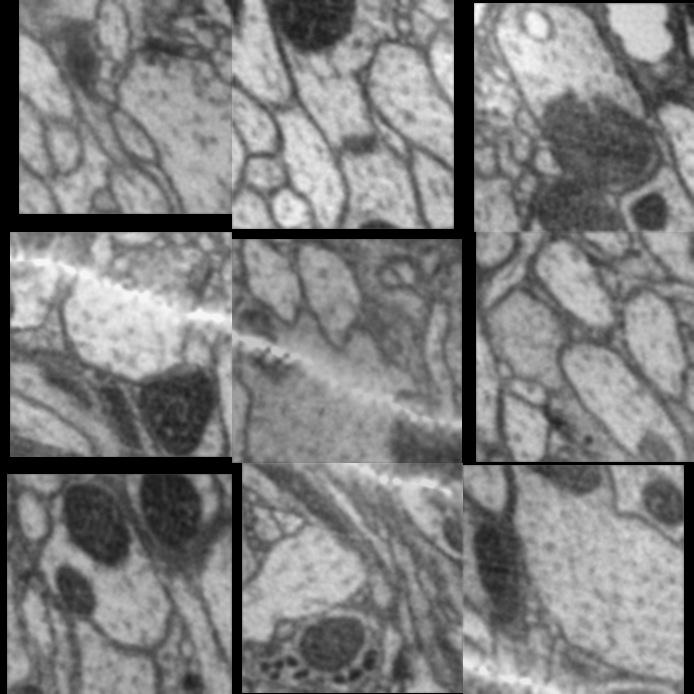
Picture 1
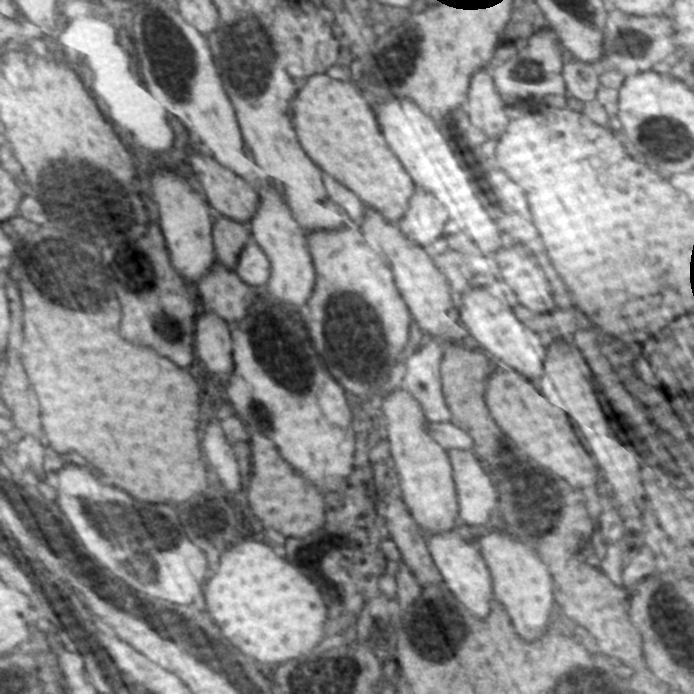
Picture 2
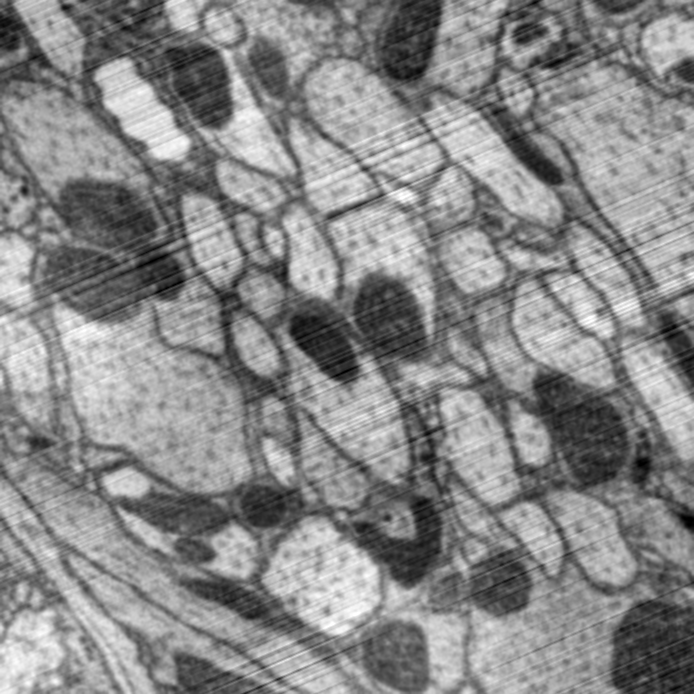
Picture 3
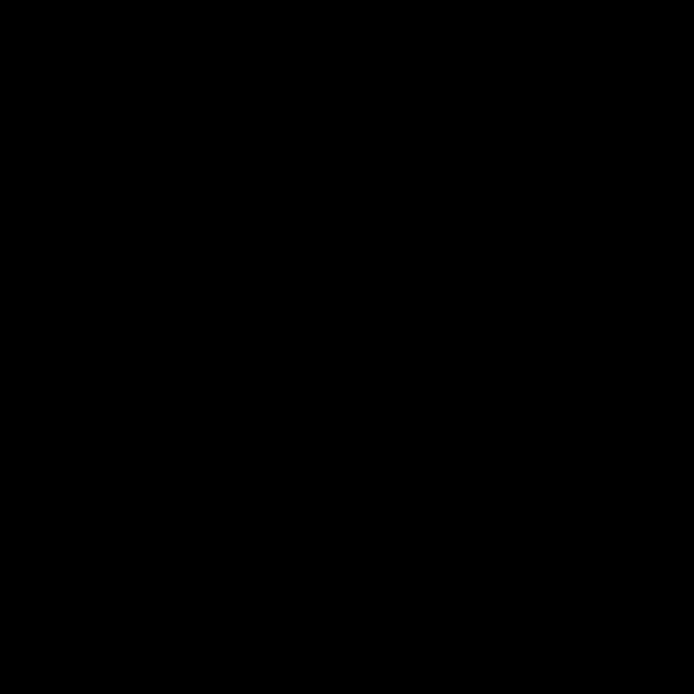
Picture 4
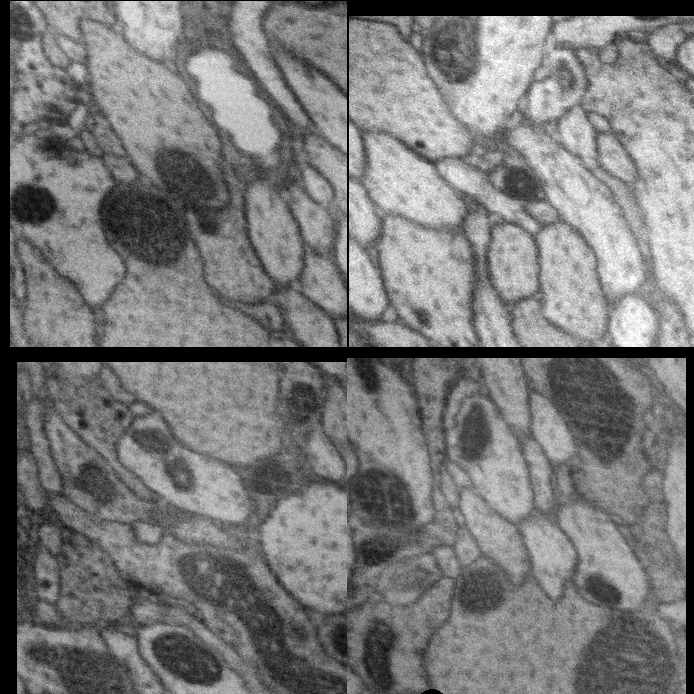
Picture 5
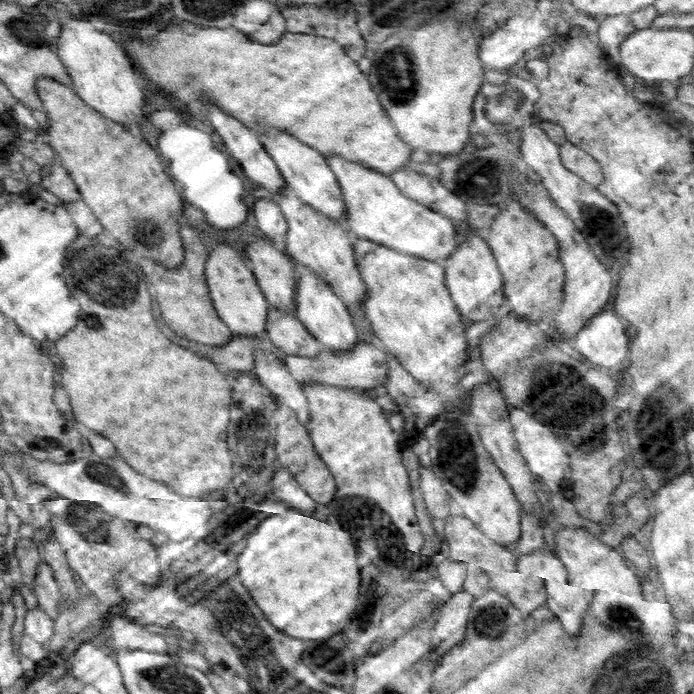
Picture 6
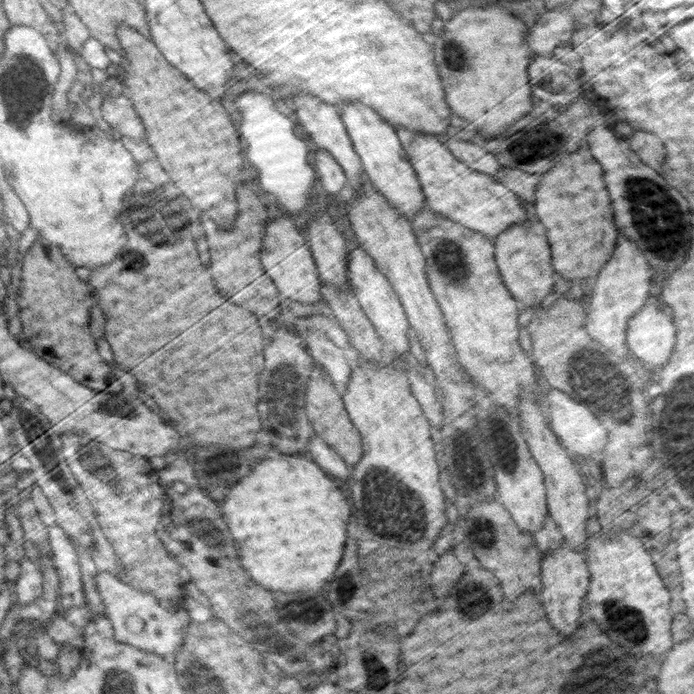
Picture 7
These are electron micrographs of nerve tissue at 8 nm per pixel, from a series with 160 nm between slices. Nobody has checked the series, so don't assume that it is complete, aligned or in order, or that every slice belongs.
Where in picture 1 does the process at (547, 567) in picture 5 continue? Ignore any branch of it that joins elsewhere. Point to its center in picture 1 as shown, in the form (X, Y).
(270, 277)

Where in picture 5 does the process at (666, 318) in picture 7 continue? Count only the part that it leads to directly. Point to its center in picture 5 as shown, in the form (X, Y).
(633, 326)

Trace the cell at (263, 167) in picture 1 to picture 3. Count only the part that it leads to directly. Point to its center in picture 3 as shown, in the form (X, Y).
(246, 224)

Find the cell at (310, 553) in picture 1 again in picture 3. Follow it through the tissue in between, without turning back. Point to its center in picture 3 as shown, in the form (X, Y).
(9, 675)

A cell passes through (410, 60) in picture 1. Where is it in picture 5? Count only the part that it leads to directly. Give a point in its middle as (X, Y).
(365, 66)

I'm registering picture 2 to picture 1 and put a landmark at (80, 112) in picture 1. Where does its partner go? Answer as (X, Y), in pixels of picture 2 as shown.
(452, 162)

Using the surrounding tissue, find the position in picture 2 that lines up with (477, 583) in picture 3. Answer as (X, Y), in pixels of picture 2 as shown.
(405, 633)

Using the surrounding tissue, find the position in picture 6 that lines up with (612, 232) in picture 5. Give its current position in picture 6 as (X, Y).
(573, 235)

